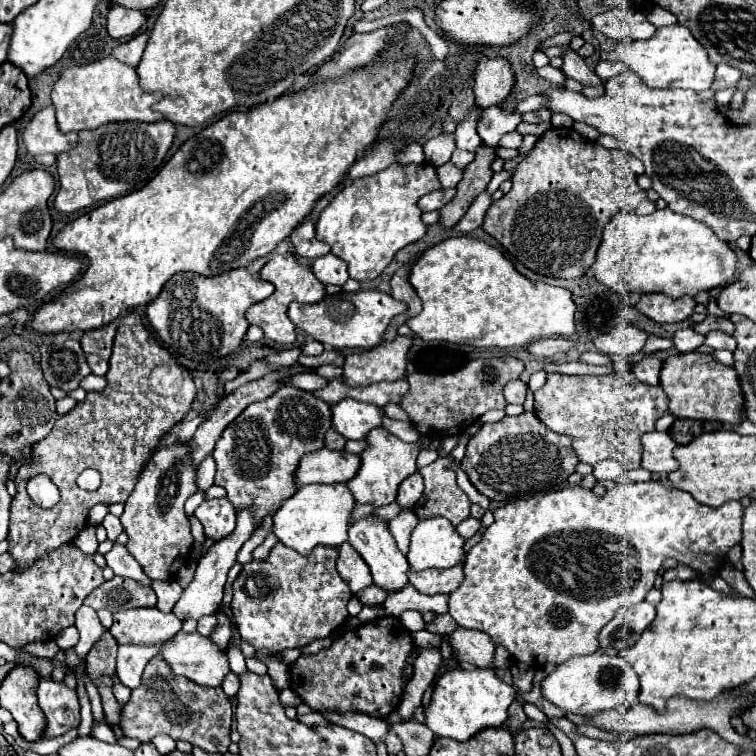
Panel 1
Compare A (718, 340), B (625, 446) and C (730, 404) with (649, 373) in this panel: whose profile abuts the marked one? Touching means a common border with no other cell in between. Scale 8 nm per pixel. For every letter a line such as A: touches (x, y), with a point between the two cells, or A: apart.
A: apart
B: touches (640, 380)
C: touches (660, 373)

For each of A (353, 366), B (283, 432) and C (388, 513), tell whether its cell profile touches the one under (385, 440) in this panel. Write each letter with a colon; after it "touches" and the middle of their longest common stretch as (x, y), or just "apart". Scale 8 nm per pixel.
A: apart
B: apart
C: touches (386, 504)

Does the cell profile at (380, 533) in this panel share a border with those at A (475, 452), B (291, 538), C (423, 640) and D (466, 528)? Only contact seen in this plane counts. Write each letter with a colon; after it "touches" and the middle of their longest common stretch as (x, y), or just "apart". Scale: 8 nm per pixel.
A: apart
B: touches (347, 531)
C: apart
D: apart

